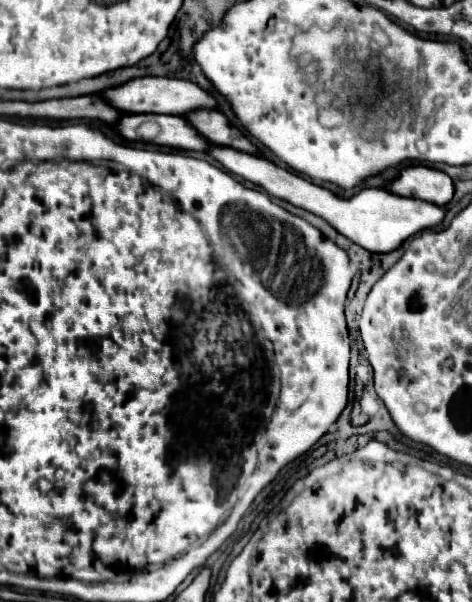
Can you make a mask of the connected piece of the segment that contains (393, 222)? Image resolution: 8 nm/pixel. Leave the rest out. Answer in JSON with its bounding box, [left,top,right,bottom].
[208,144,444,252]

